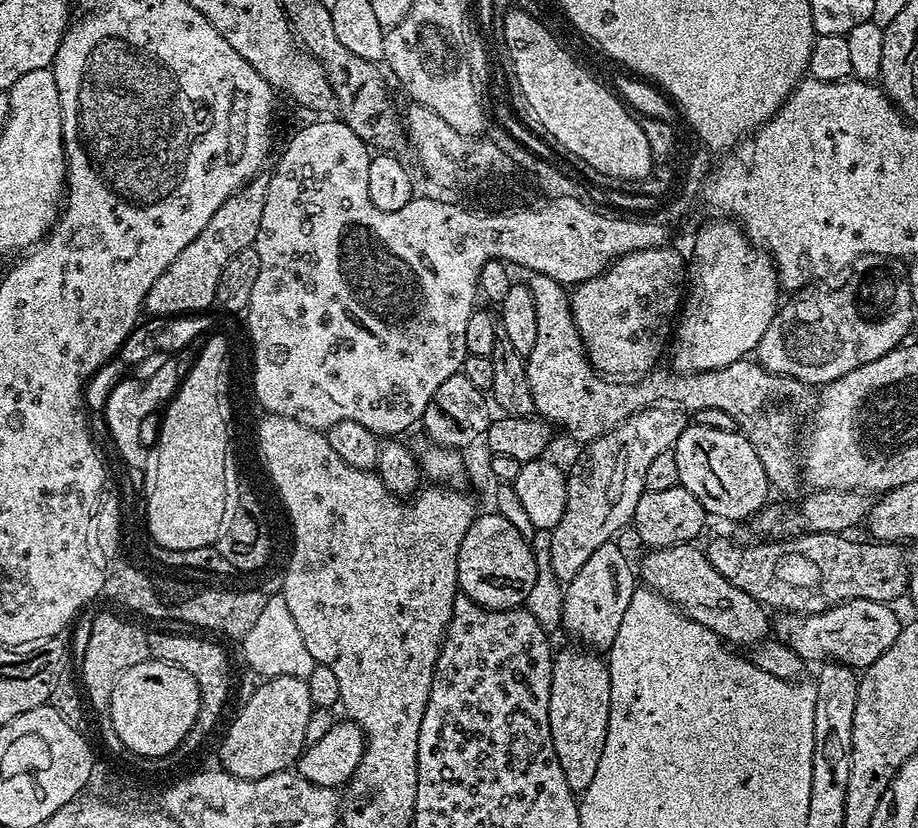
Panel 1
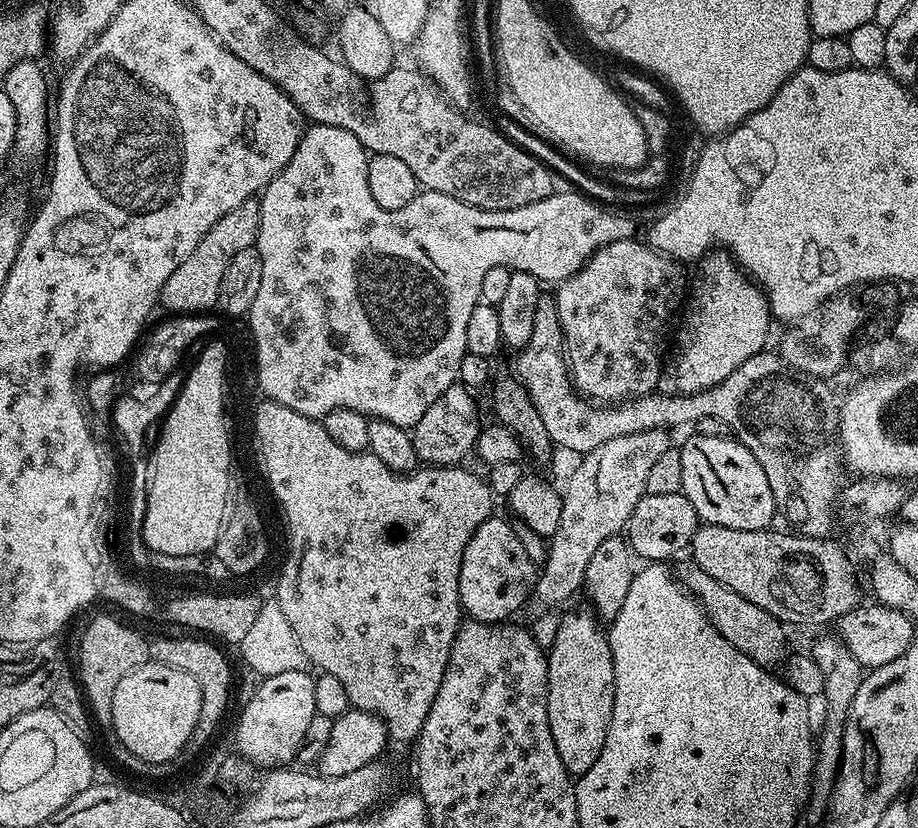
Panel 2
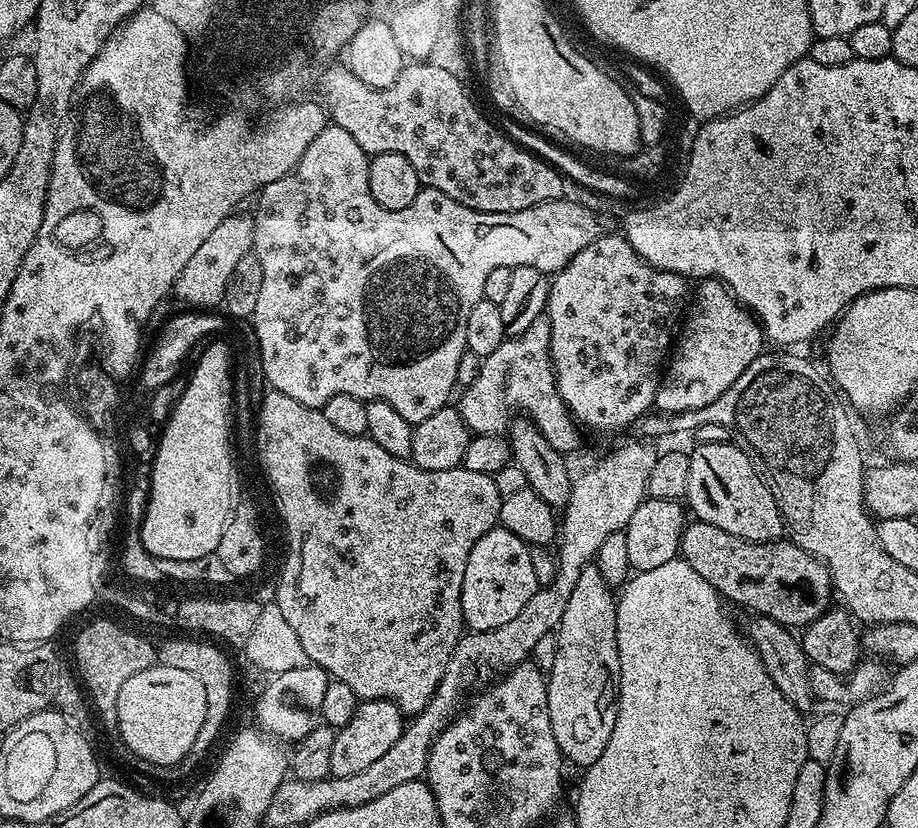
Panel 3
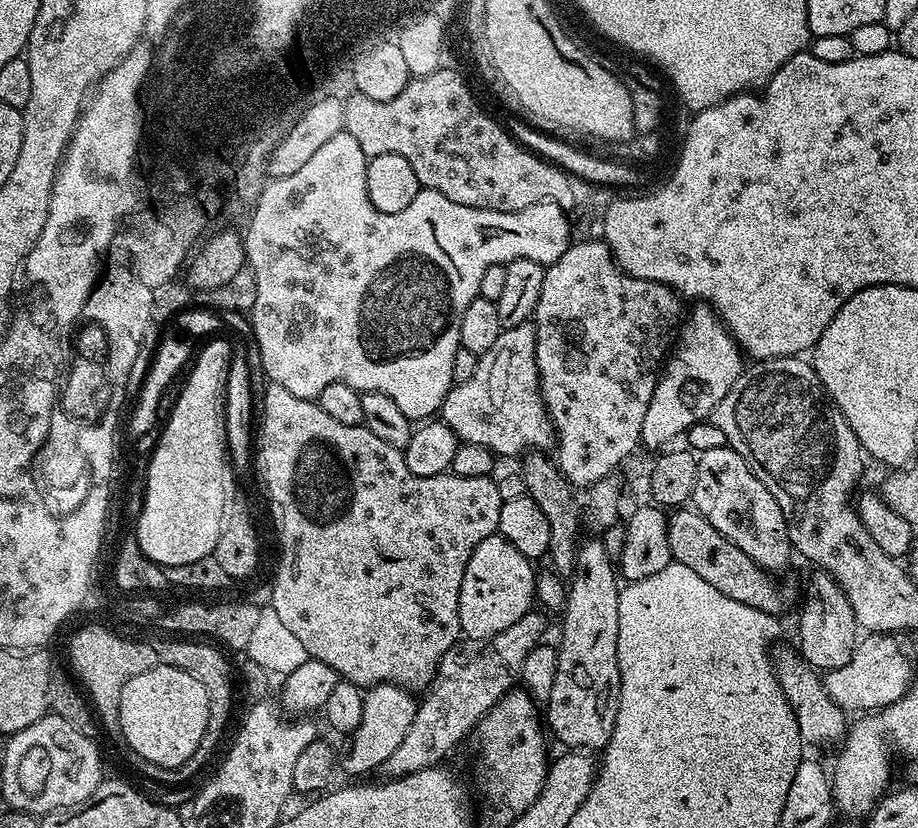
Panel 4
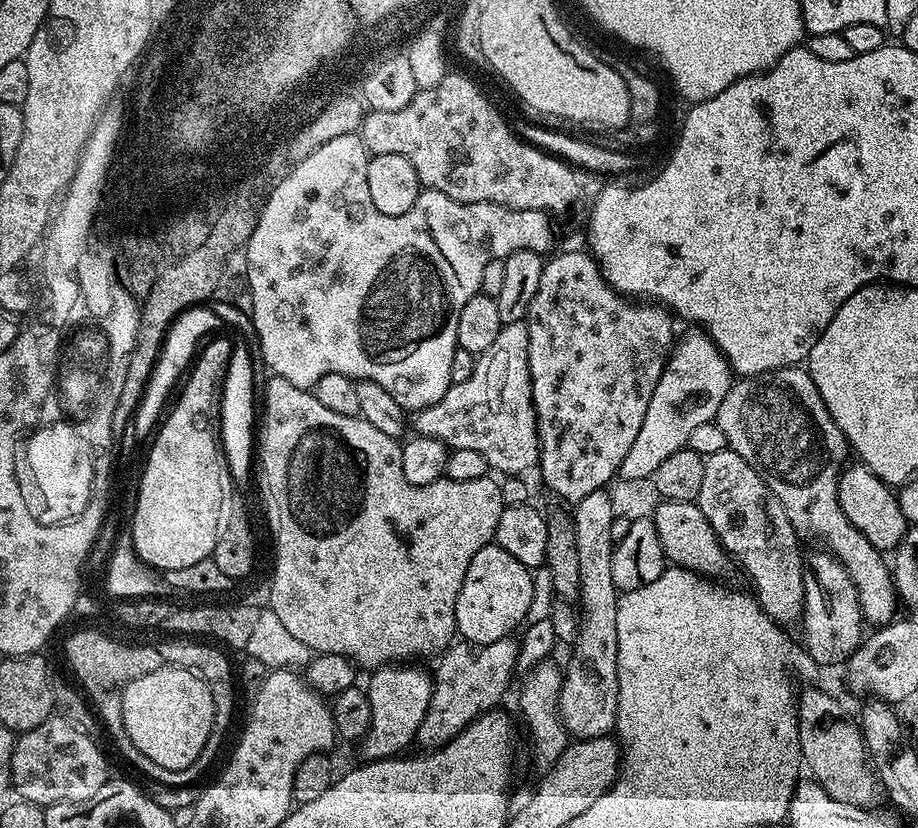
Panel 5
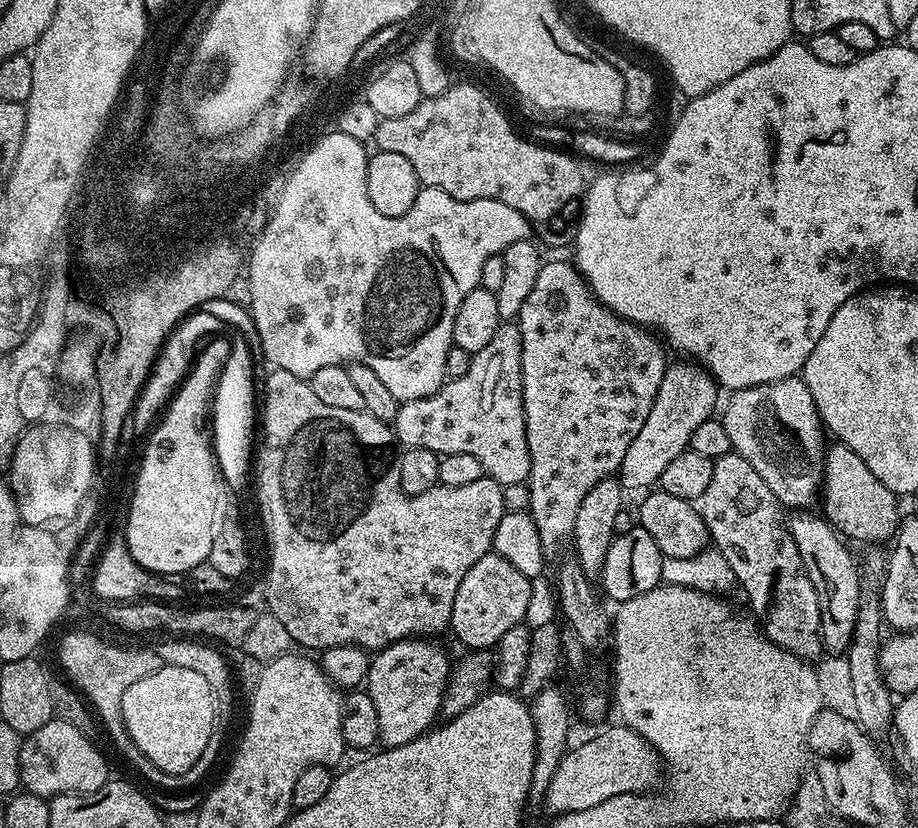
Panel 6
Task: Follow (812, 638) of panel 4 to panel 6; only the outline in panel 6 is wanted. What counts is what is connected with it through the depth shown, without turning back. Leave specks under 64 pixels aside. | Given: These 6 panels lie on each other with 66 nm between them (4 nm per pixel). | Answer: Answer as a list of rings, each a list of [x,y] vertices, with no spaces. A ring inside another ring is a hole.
[[[796,510],[787,517],[788,529],[798,546],[802,558],[804,576],[810,581],[817,595],[820,611],[820,640],[823,651],[840,654],[847,649],[854,634],[854,618],[858,618],[860,601],[860,565],[857,557],[847,548],[845,537],[841,536],[823,515],[812,510]]]

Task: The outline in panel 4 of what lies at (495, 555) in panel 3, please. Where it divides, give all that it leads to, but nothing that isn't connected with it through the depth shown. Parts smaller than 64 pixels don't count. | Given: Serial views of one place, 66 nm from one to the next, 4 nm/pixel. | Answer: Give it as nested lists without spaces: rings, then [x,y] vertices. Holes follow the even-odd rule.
[[[499,534],[486,538],[474,546],[474,554],[470,554],[470,562],[466,562],[466,574],[462,574],[462,590],[458,598],[458,618],[461,633],[467,639],[481,642],[494,638],[494,634],[502,634],[509,626],[514,626],[518,618],[533,611],[535,594],[535,578],[537,569],[533,561],[526,559],[515,546],[510,546],[506,538]]]

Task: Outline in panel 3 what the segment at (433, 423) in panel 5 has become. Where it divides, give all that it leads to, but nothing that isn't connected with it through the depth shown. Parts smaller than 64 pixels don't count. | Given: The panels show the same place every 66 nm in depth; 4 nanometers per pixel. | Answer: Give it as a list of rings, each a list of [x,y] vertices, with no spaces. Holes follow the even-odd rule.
[[[547,315],[534,318],[534,322],[530,322],[530,326],[526,330],[522,330],[522,334],[508,336],[502,342],[502,346],[498,346],[498,350],[494,350],[494,354],[483,357],[480,361],[478,378],[474,378],[474,382],[470,382],[470,386],[459,394],[461,396],[458,411],[460,417],[466,422],[469,433],[478,436],[499,436],[507,433],[513,417],[523,414],[536,424],[538,430],[554,450],[569,454],[580,444],[581,429],[568,413],[568,407],[562,402],[556,389],[556,371],[552,368],[550,322]]]

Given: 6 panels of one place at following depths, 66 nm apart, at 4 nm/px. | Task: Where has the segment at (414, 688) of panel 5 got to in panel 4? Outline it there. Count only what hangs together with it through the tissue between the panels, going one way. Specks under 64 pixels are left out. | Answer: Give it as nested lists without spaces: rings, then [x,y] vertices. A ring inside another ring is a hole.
[[[373,684],[364,693],[362,722],[358,724],[358,730],[347,733],[343,737],[344,745],[339,745],[339,767],[344,767],[352,778],[364,778],[375,768],[376,771],[383,769],[386,758],[398,750],[402,738],[406,738],[406,733],[410,731],[417,703],[417,697],[407,688],[399,688],[397,684]]]

